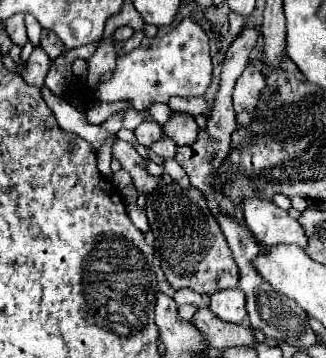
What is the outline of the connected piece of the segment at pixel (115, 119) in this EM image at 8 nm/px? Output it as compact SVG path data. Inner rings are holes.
M120 111L120 113L114 113L112 117L108 117L108 119L102 123L102 127L104 127L108 133L116 135L116 133L122 129L122 119L124 119L124 111Z

